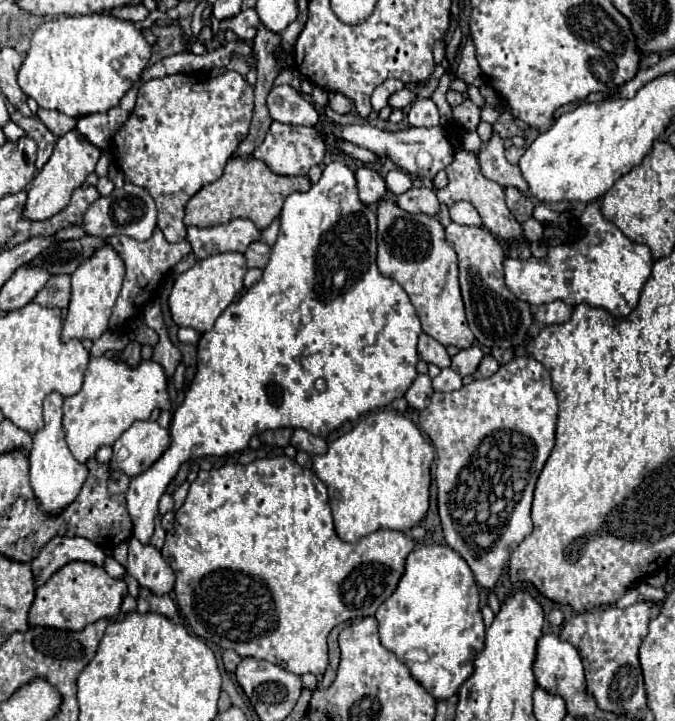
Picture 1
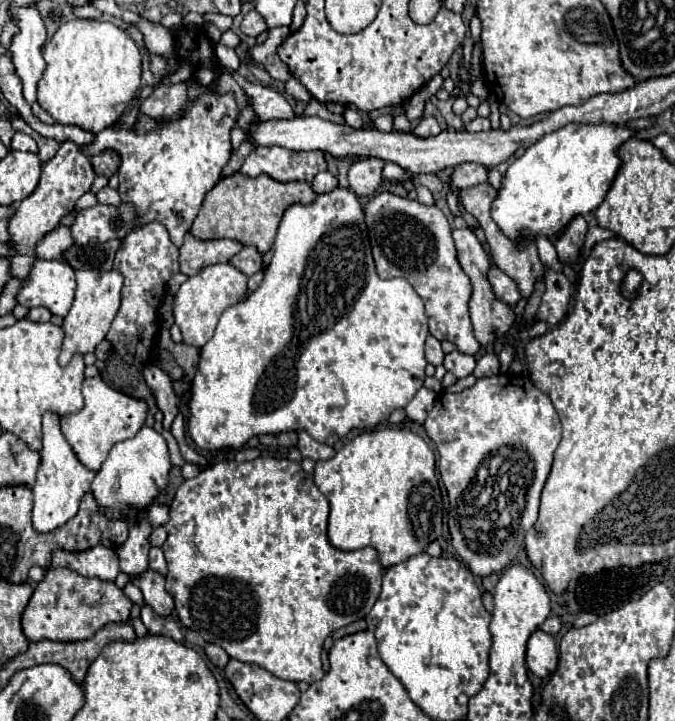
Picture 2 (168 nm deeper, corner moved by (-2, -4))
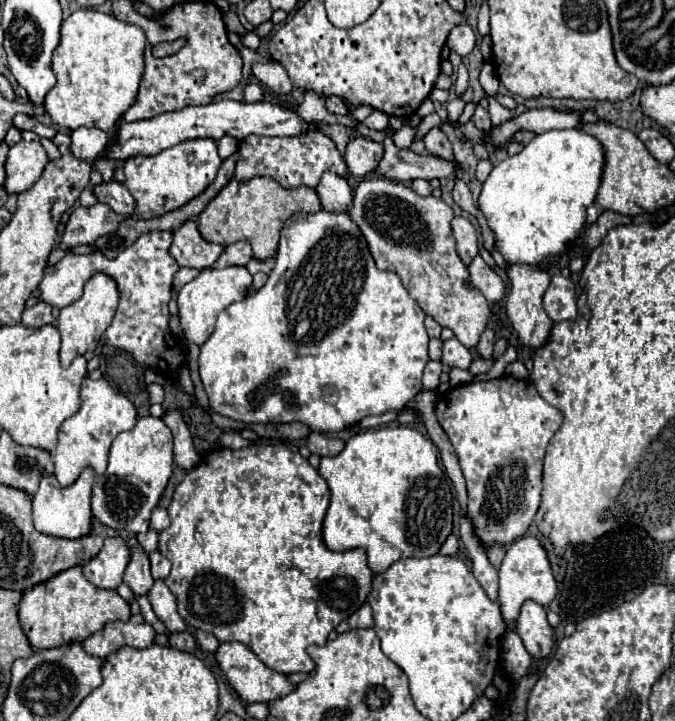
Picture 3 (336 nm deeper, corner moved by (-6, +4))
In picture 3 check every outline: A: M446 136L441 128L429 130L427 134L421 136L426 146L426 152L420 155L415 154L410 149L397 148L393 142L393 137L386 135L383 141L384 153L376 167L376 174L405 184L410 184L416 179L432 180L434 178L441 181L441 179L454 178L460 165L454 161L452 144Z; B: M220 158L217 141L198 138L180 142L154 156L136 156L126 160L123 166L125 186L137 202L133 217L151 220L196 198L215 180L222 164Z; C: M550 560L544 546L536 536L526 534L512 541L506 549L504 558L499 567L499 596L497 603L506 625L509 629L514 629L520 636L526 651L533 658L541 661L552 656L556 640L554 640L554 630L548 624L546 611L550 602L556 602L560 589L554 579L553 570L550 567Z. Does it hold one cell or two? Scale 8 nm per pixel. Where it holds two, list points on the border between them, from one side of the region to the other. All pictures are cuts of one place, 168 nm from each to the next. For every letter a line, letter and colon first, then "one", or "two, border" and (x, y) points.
A: two, border (426, 152), (442, 159), (453, 161)
B: one
C: two, border (547, 608), (533, 599), (527, 599), (519, 607), (512, 625), (513, 628)

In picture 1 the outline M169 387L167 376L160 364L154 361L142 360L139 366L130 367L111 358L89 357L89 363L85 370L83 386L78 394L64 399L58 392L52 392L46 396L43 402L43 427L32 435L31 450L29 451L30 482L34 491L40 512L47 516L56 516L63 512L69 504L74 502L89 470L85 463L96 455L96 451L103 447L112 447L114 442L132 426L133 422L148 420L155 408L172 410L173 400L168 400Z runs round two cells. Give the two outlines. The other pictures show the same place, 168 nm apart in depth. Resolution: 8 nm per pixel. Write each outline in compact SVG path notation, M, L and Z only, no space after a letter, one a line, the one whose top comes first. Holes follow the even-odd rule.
M103 355L89 357L80 392L74 396L66 397L62 406L62 428L68 448L70 448L74 458L81 464L85 464L89 458L95 457L99 448L112 447L114 442L132 426L133 422L148 420L155 408L160 409L160 411L172 410L173 406L170 406L170 401L173 405L173 400L172 398L168 400L166 385L169 387L166 374L162 366L154 363L154 361L142 360L139 366L130 367L122 362L114 361L114 359L105 358Z
M58 392L46 396L43 402L43 427L32 435L33 445L29 451L31 488L40 512L47 516L56 516L72 504L89 476L88 468L74 458L65 439L62 428L64 400Z

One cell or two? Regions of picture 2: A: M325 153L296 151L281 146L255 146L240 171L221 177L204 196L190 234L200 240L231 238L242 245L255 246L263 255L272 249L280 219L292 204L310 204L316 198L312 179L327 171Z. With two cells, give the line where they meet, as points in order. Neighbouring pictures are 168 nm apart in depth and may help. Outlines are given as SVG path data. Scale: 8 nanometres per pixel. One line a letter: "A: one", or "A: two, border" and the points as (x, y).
A: two, border (239, 171), (252, 177), (263, 172), (279, 181), (302, 180), (310, 184)

